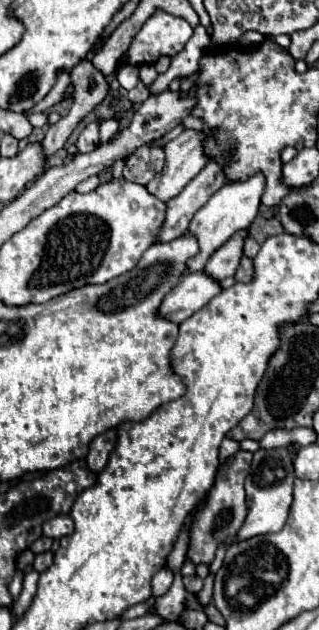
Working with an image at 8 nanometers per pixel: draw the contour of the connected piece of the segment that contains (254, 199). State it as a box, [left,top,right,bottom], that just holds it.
[186,174,264,274]

